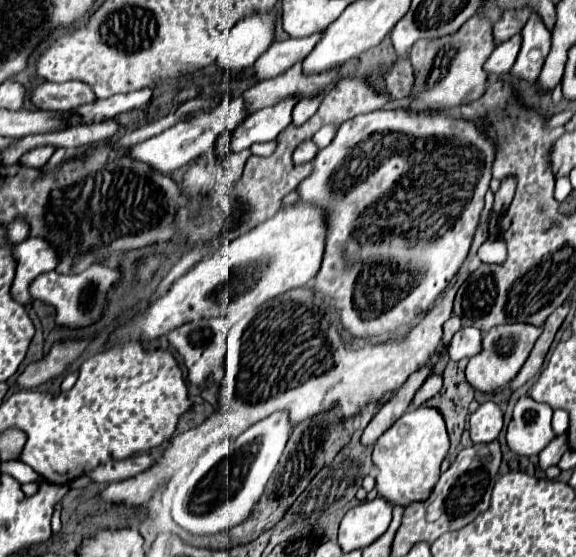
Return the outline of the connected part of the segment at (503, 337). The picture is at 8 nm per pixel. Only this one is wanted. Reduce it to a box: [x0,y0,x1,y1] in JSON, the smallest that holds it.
[466,323,542,395]

